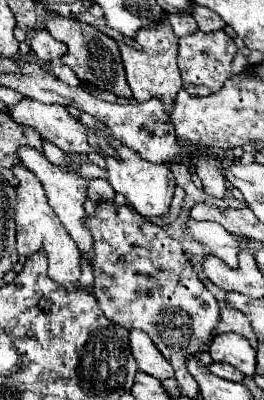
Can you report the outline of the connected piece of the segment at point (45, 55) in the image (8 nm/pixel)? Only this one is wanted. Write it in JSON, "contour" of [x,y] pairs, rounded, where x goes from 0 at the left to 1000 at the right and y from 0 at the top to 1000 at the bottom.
{"contour":[[[133,75],[110,110],[117,110],[117,130],[163,155],[193,155],[208,145],[231,145],[254,130],[246,110],[216,105],[178,75]]]}

